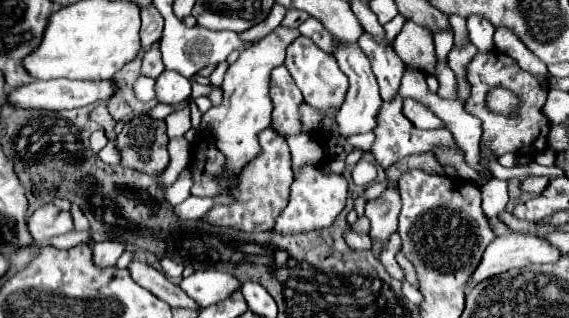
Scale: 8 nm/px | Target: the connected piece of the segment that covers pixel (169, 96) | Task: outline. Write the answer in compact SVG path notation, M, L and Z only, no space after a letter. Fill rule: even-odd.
M164 70L156 78L156 98L162 104L178 104L190 98L190 80L180 76L178 72Z

